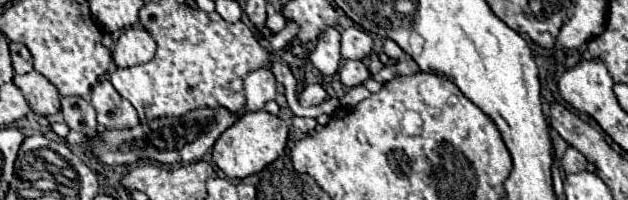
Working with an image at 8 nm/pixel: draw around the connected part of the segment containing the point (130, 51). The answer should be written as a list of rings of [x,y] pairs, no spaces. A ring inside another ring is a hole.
[[[130,27],[116,41],[112,57],[118,67],[134,67],[148,63],[154,57],[154,51],[156,41],[152,35],[142,27]]]

